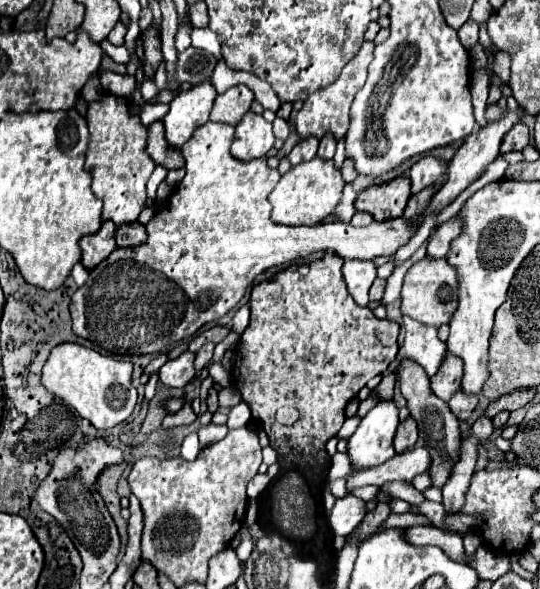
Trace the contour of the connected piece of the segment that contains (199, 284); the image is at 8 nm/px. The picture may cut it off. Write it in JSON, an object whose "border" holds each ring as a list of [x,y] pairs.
{"border":[[[520,108],[516,112],[506,112],[506,116],[500,122],[476,128],[466,138],[466,142],[448,162],[448,182],[442,186],[442,190],[436,192],[430,208],[422,216],[418,216],[418,220],[394,218],[384,222],[372,222],[366,228],[354,228],[344,222],[326,222],[304,228],[274,224],[270,220],[268,194],[280,180],[278,170],[268,168],[266,160],[262,158],[252,162],[236,160],[230,154],[234,126],[206,122],[182,146],[182,156],[186,160],[186,176],[164,204],[164,210],[158,210],[154,218],[148,222],[148,242],[138,248],[116,248],[106,260],[102,260],[94,270],[90,270],[88,282],[74,292],[70,302],[74,332],[80,338],[86,338],[98,344],[100,348],[108,350],[110,354],[156,354],[160,350],[176,346],[180,340],[196,336],[202,326],[216,322],[218,318],[234,310],[236,304],[242,300],[246,288],[252,284],[252,280],[272,266],[306,258],[312,252],[328,250],[336,256],[342,256],[344,260],[374,260],[378,256],[392,256],[414,236],[414,232],[428,214],[448,206],[468,184],[472,184],[496,160],[502,136],[516,122],[520,122],[520,116]]]}

